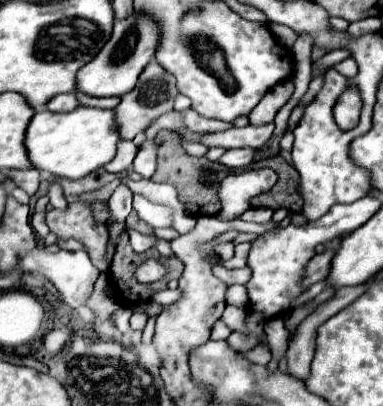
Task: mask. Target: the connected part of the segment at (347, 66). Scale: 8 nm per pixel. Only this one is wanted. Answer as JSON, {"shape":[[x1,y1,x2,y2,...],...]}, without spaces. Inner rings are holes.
{"shape":[[345,59,341,63,335,63,333,69,337,69,345,77,355,77,357,75,357,63,353,59]]}

